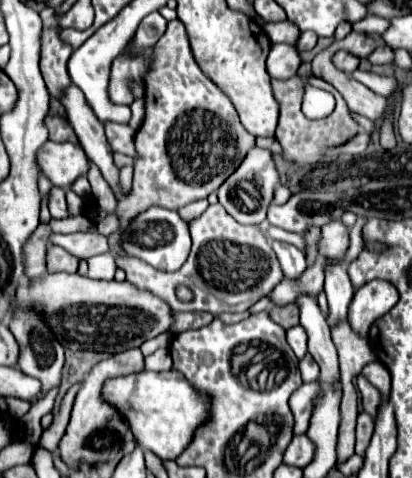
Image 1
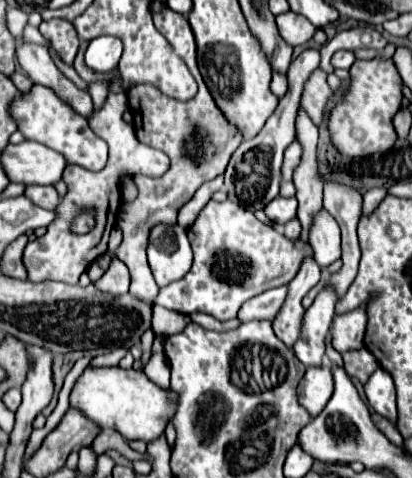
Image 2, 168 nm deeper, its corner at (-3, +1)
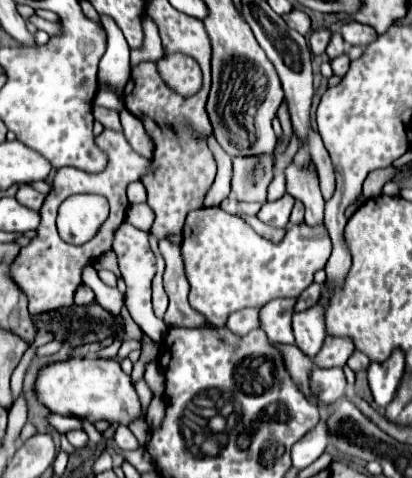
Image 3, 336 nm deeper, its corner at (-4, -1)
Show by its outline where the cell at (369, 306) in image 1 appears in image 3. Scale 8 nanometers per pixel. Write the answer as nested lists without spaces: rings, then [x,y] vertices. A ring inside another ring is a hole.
[[[326,337],[322,349],[314,357],[314,365],[320,369],[330,369],[330,367],[344,367],[350,353],[354,351],[352,343],[348,339],[340,337]]]

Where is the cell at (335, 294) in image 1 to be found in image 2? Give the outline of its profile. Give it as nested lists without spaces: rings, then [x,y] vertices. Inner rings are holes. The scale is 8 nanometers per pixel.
[[[323,209],[323,215],[319,215],[319,223],[311,227],[311,247],[315,253],[315,259],[319,267],[329,267],[333,261],[341,257],[341,233],[335,219]]]

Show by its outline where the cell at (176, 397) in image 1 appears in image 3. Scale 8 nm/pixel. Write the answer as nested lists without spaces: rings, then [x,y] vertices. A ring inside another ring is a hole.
[[[66,359],[44,365],[38,371],[34,383],[36,399],[40,405],[60,415],[74,415],[78,419],[88,419],[96,423],[100,419],[108,419],[110,423],[128,425],[132,419],[140,417],[140,401],[130,377],[120,369],[120,365],[112,359]]]

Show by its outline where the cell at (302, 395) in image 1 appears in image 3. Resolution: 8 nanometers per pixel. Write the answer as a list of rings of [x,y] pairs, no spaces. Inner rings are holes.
[[[314,367],[312,377],[310,377],[310,385],[322,387],[322,391],[316,393],[316,397],[328,405],[346,395],[346,377],[344,377],[344,371],[340,367],[336,367],[336,369]]]

